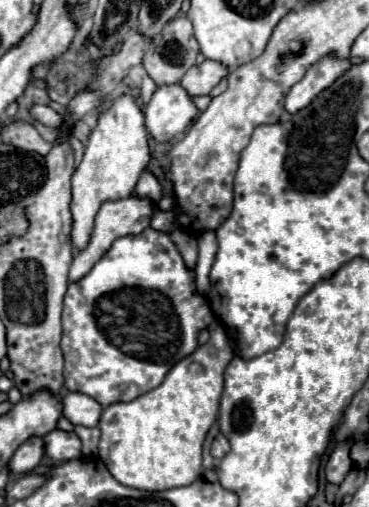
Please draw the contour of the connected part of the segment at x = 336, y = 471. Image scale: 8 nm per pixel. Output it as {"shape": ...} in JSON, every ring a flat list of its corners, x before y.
{"shape":[[349,437,349,439,337,443,335,451,331,453,331,457,329,457,327,465,325,465,325,475,327,475,329,483,339,485,345,479,345,475,351,471,351,467,353,467,353,461,349,457,351,445,353,445,353,439]]}

